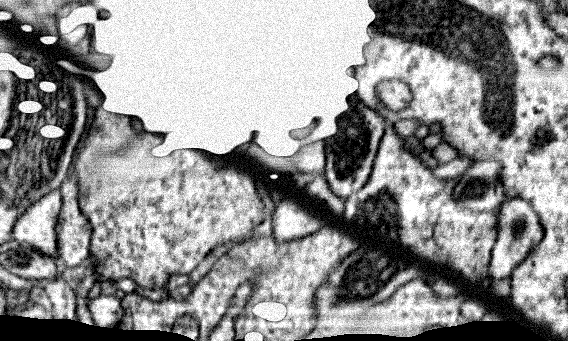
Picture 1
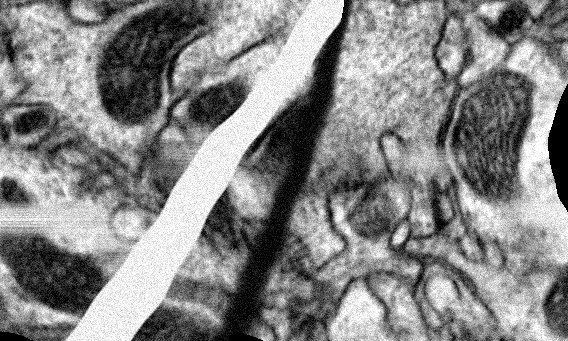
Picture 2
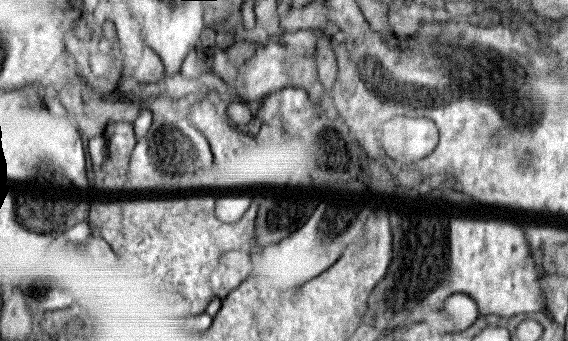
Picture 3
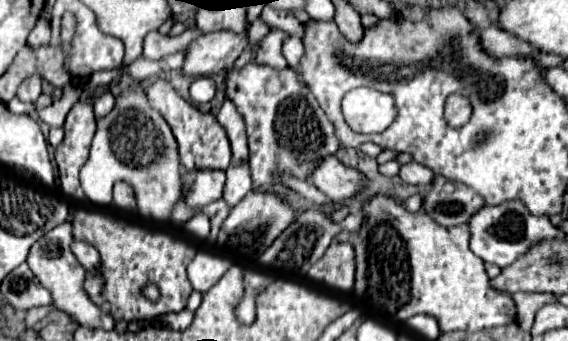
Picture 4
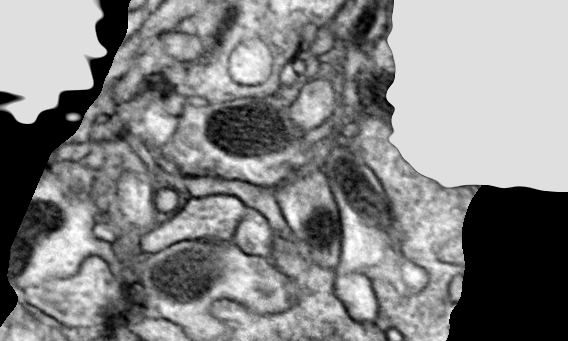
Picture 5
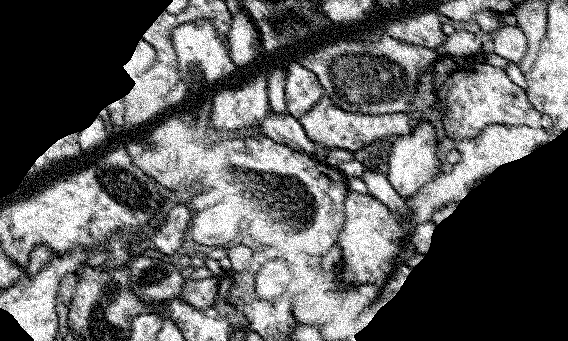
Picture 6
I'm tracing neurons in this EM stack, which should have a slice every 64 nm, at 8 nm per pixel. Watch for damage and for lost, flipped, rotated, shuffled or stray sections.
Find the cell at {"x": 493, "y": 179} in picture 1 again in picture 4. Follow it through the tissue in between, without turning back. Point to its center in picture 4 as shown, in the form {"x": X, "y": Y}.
{"x": 450, "y": 204}

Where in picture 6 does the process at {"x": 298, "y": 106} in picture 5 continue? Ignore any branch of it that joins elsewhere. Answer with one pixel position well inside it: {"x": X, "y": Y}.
{"x": 215, "y": 225}

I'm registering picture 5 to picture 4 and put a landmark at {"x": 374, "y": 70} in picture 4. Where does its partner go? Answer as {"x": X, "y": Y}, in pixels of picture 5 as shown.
{"x": 218, "y": 38}

